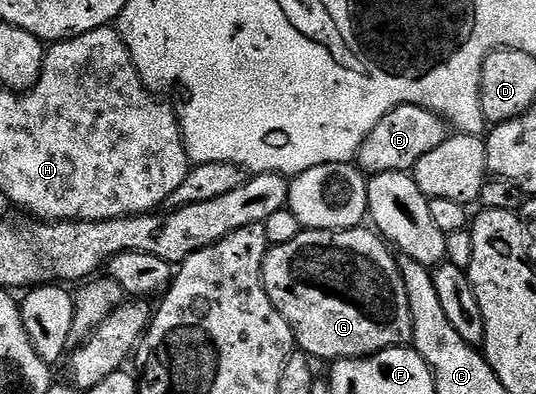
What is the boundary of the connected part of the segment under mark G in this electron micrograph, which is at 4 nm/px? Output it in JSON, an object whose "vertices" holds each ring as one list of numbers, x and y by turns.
{"vertices":[[302,228,291,243,272,246,266,253,263,283,279,315,283,315,293,328,296,348,318,362,370,357,385,349,400,349,412,342,411,303,407,303,407,287,403,287,401,266,394,250,372,228]]}

